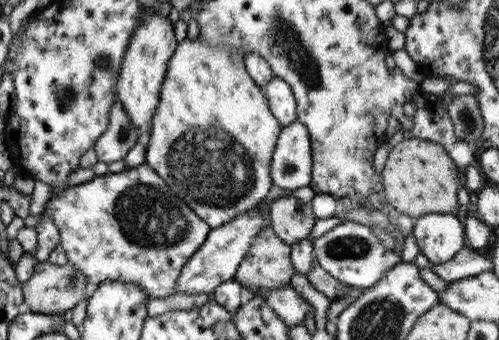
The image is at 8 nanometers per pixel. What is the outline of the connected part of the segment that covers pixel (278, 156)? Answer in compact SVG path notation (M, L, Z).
M300 121L281 128L271 161L273 185L298 190L311 183L311 137Z

